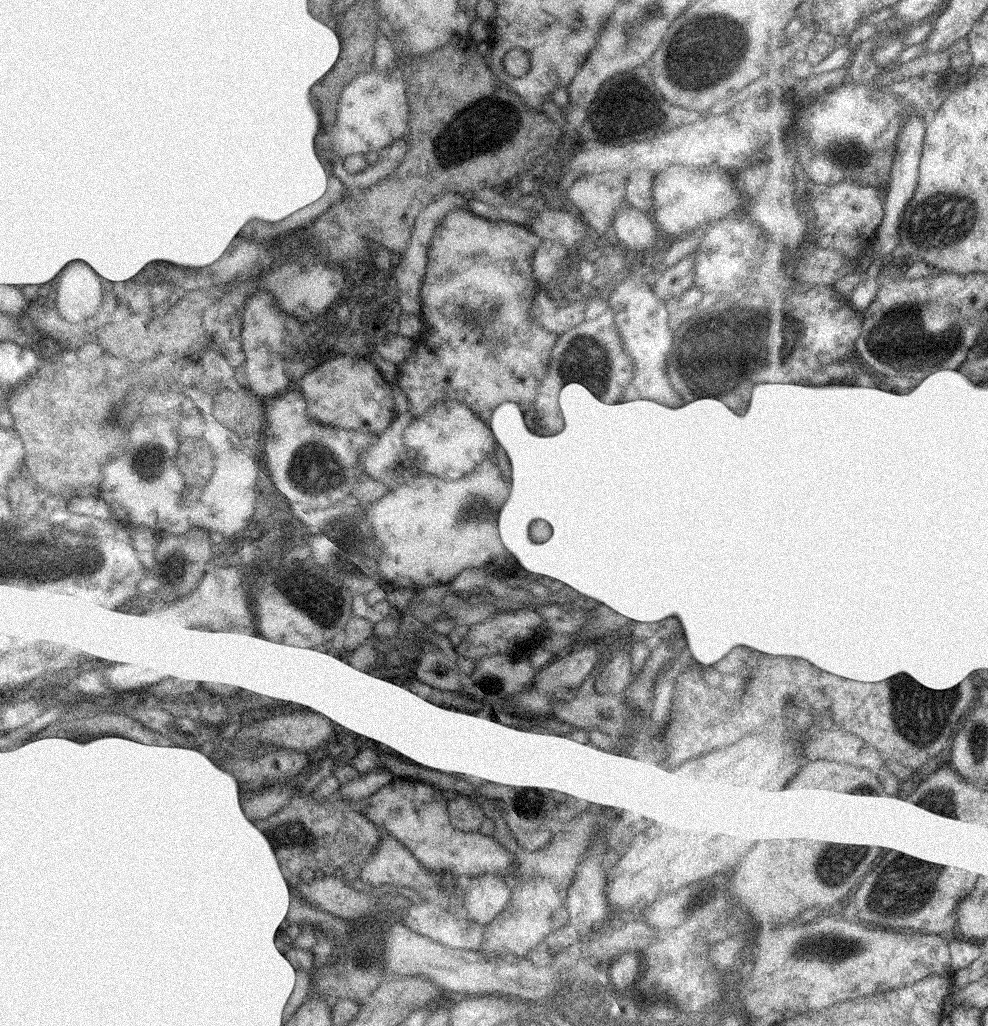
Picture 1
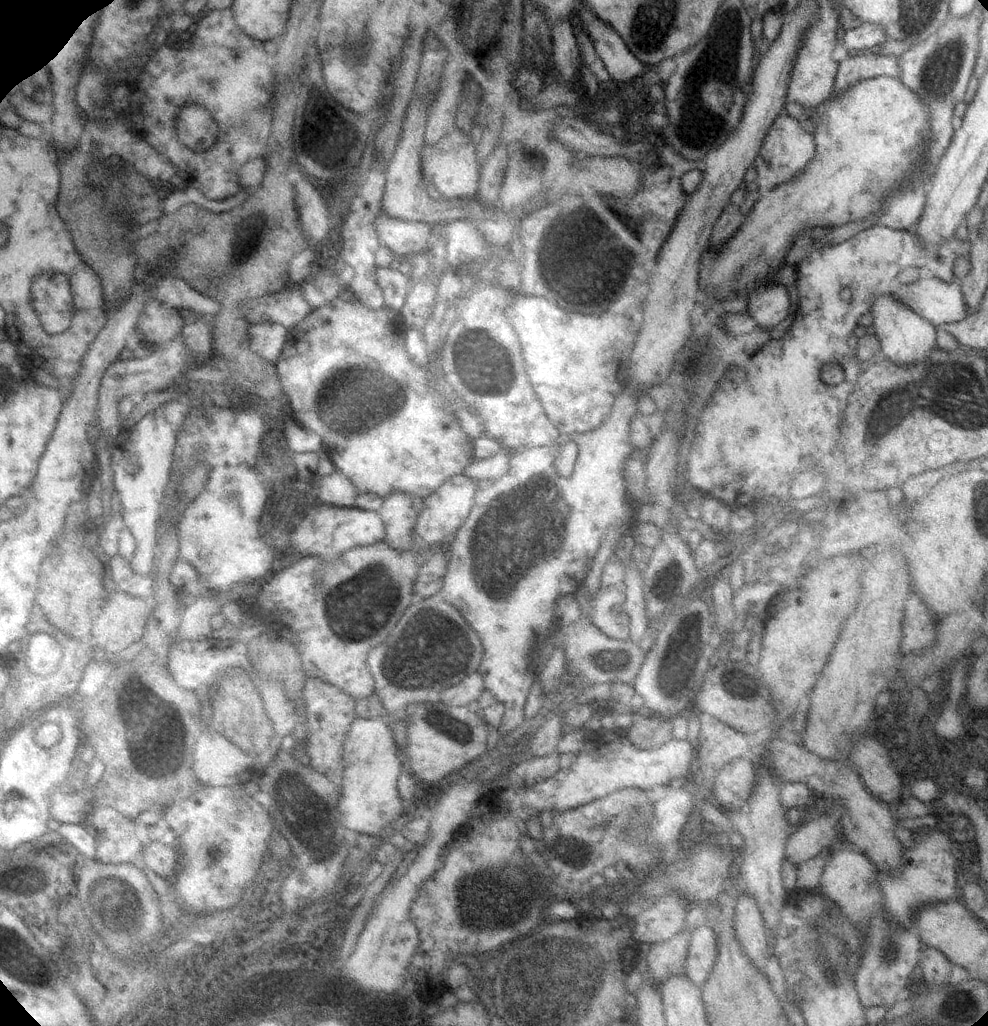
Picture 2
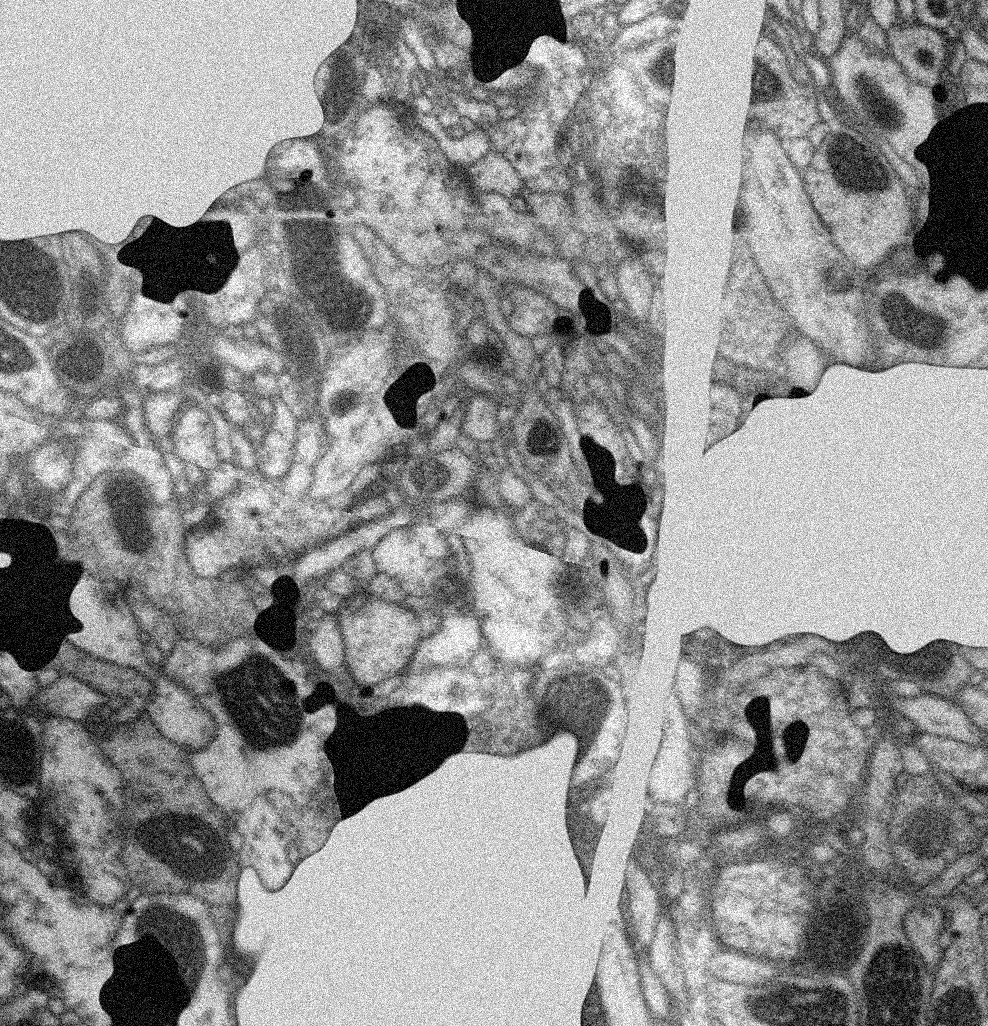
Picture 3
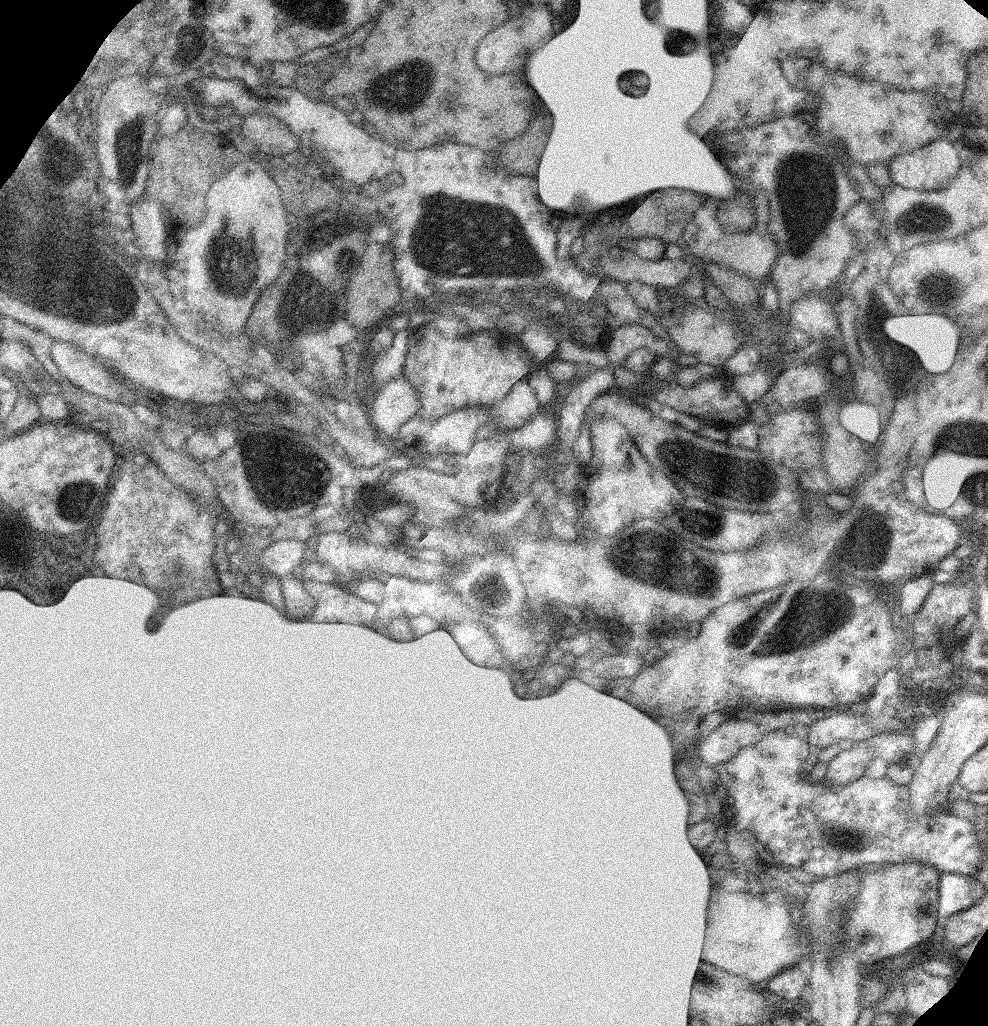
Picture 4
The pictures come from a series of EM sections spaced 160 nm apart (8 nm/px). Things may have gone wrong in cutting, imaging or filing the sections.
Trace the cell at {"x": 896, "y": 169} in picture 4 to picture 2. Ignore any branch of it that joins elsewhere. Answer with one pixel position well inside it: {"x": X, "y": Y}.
{"x": 261, "y": 10}

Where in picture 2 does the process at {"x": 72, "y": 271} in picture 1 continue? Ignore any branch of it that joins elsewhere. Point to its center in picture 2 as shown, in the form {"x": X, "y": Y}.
{"x": 42, "y": 654}

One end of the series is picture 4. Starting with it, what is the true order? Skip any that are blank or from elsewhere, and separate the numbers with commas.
4, 3, 1, 2

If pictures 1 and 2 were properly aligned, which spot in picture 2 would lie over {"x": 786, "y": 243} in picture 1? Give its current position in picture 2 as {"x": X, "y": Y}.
{"x": 549, "y": 137}

